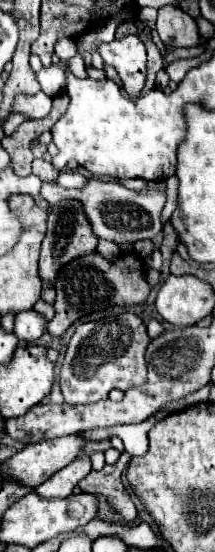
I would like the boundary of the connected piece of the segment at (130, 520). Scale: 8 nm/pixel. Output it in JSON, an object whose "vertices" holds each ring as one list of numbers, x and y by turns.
{"vertices":[[122,452,122,456,118,458,116,464,106,464,100,472,90,472,82,482,80,488,86,494,92,496,104,496,108,500,108,504,112,506,112,510,126,522,126,524,134,524,138,518,138,510,130,498,130,494,126,492,124,484,122,484,122,474,126,472,128,464,130,464,128,452]]}

